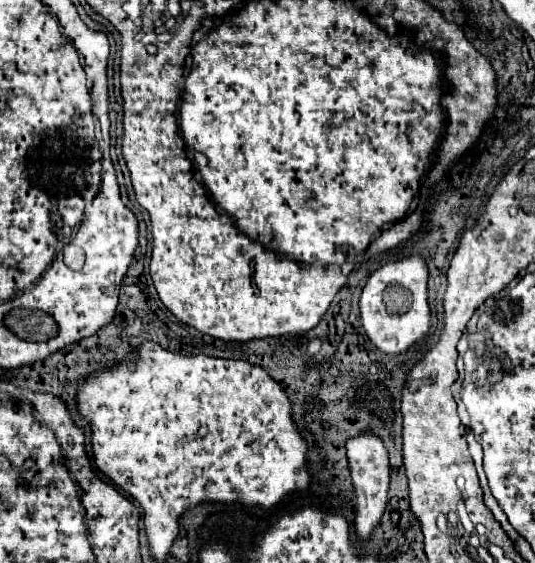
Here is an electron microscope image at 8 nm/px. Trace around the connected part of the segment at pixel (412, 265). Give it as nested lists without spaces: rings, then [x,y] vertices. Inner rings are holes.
[[[421,255],[387,263],[373,271],[363,287],[361,299],[361,321],[367,337],[387,355],[407,351],[417,339],[423,339],[429,331],[431,311],[427,305],[427,265]]]

